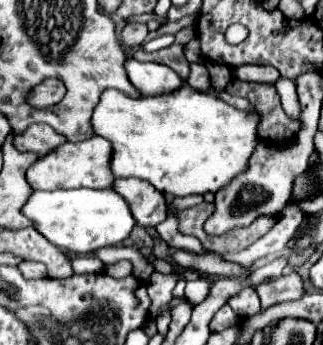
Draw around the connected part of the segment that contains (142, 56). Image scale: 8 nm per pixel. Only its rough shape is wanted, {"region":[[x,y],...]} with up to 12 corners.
{"region":[[179,44],[157,52],[139,48],[133,54],[139,62],[159,62],[175,68],[179,78],[187,82],[189,62]]}

